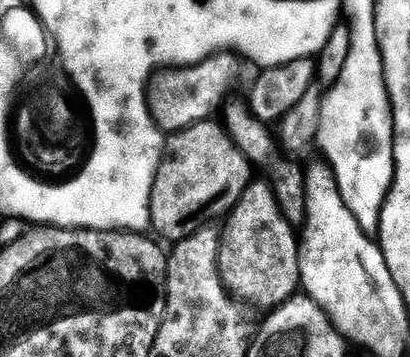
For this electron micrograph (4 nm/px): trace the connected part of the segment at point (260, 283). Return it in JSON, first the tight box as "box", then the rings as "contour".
{"box":[216,181,302,308],"contour":[[[251,181],[237,206],[230,211],[228,221],[230,227],[222,238],[222,247],[216,251],[219,274],[226,290],[235,299],[243,298],[270,308],[283,306],[295,297],[302,284],[300,238],[284,216],[274,186],[270,182]]]}

